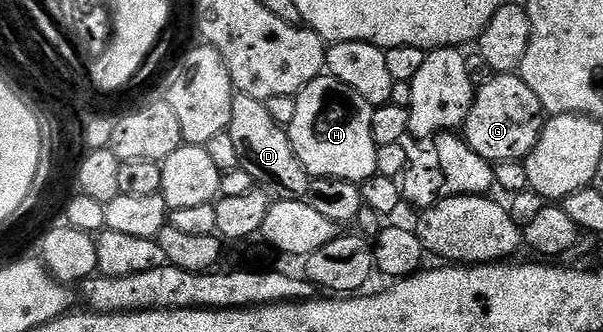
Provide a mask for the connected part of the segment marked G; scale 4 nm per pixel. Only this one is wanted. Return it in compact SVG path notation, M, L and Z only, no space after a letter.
M501 73L487 77L476 88L471 110L466 123L461 127L461 133L469 147L489 162L523 161L533 151L544 124L545 114L541 103L537 95L529 91L523 78L515 73Z

